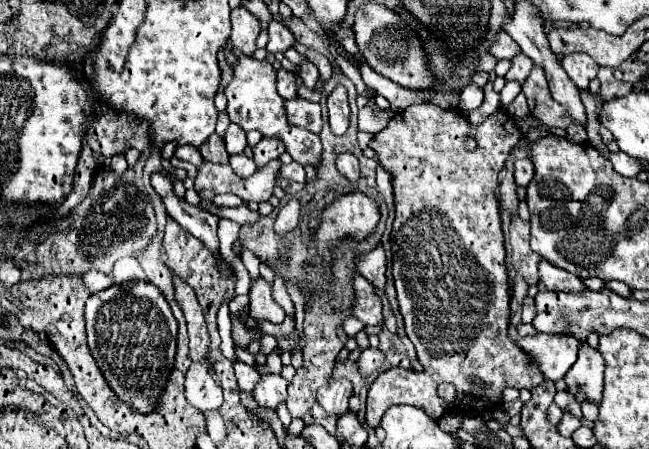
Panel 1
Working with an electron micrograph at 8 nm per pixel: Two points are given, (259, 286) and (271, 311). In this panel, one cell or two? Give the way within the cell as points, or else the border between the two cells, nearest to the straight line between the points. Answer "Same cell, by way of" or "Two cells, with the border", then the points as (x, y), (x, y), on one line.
Same cell, by way of (267, 298)

